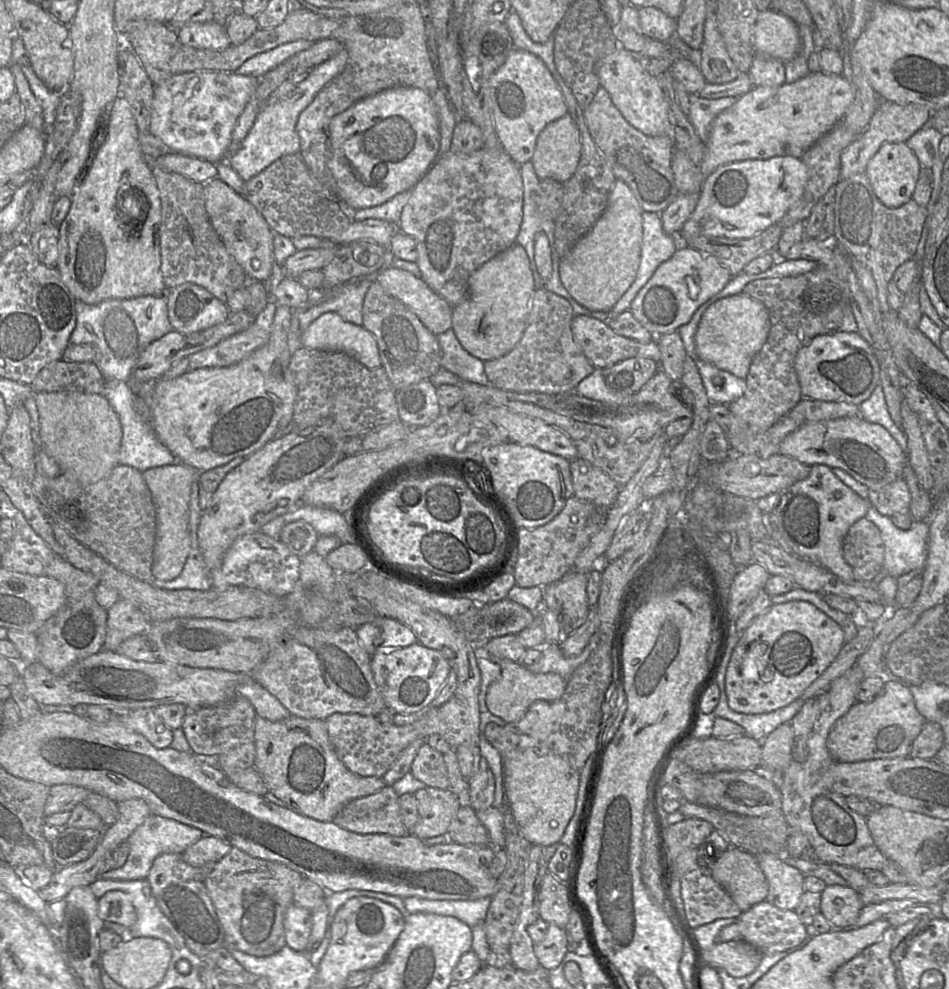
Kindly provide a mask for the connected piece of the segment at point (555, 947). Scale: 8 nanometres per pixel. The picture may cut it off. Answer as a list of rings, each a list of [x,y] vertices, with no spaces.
[[[549,923],[542,941],[534,943],[534,953],[546,970],[555,969],[569,951],[569,938],[565,929]]]

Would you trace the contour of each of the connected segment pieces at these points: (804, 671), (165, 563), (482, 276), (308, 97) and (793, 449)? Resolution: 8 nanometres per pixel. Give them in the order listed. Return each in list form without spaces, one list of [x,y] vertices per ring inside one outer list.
[[[806,601],[772,604],[753,620],[734,648],[725,676],[729,707],[738,713],[761,714],[788,706],[831,665],[845,645],[843,628]]]
[[[183,464],[148,469],[143,478],[151,492],[157,512],[156,541],[153,554],[153,580],[169,581],[182,572],[190,552],[188,509],[195,469]]]
[[[513,244],[475,270],[468,279],[466,297],[452,308],[452,329],[463,348],[484,362],[509,353],[523,336],[535,291],[530,260],[520,244]]]
[[[343,48],[332,58],[314,66],[307,78],[297,84],[294,91],[287,97],[275,103],[262,103],[253,126],[240,147],[235,152],[228,153],[228,158],[225,157],[216,164],[218,177],[245,197],[244,181],[256,176],[282,156],[299,153],[300,138],[296,131],[296,124],[301,112],[313,101],[320,90],[343,71],[347,61],[348,51]]]
[[[860,417],[805,423],[780,443],[779,453],[804,465],[839,468],[869,489],[879,490],[903,476],[907,453],[881,425]]]

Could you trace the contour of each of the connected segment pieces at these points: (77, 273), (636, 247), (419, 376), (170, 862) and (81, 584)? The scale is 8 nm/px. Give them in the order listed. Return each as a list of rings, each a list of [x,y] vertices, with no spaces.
[[[119,95],[111,103],[108,133],[87,173],[77,182],[70,211],[59,226],[56,268],[75,299],[86,304],[161,296],[167,291],[161,271],[161,196],[138,135],[131,106]]]
[[[616,179],[608,204],[591,230],[560,259],[561,281],[571,296],[591,311],[610,311],[634,282],[641,261],[643,209],[629,186]]]
[[[376,281],[365,295],[362,315],[363,327],[375,337],[381,367],[385,369],[396,391],[428,380],[441,369],[442,351],[437,336],[403,303],[387,294]]]
[[[164,853],[153,861],[147,880],[159,908],[183,936],[186,946],[207,962],[215,950],[225,946],[225,936],[205,883],[198,878],[197,868],[187,864],[179,853]]]
[[[61,556],[53,557],[44,575],[64,585],[66,598],[64,604],[37,633],[37,660],[53,674],[59,675],[76,662],[103,649],[108,610],[102,608],[95,599],[94,591],[99,585],[97,578],[74,567]]]

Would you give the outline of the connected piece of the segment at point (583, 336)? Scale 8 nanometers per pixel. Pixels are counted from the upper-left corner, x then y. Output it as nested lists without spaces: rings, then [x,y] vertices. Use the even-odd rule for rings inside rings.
[[[575,316],[571,323],[571,330],[574,341],[595,368],[605,369],[634,357],[650,358],[657,363],[661,360],[661,352],[656,339],[648,343],[641,343],[621,336],[615,333],[606,322],[591,316]]]

